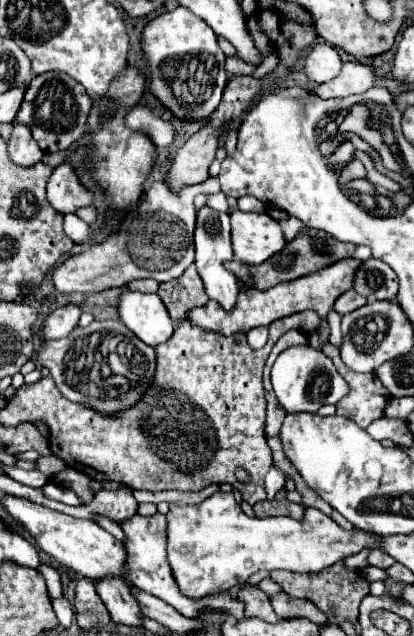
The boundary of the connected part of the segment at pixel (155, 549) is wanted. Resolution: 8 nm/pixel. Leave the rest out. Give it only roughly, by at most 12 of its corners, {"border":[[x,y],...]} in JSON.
{"border":[[135,515],[127,577],[183,617],[225,611],[243,619],[231,593],[185,599],[165,555],[165,515]]}

